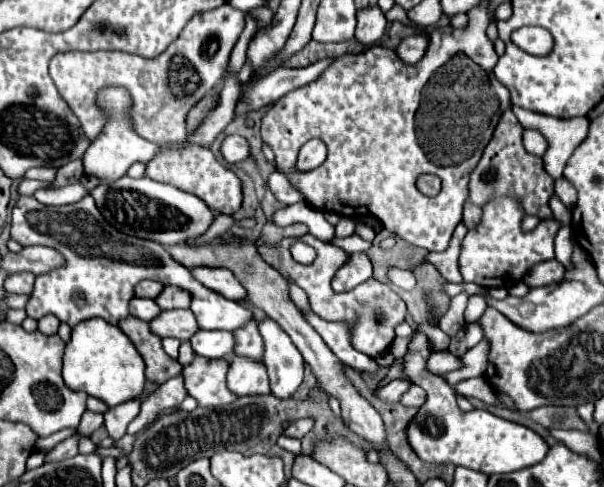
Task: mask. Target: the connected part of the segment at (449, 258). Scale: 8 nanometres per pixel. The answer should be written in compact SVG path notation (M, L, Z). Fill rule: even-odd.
M460 222L454 230L454 236L452 236L452 242L448 246L446 252L430 252L428 254L428 262L432 262L438 272L448 280L448 282L454 282L454 284L464 284L464 278L458 270L458 254L460 254L460 242L462 238L466 236L468 228L464 226L464 222Z

